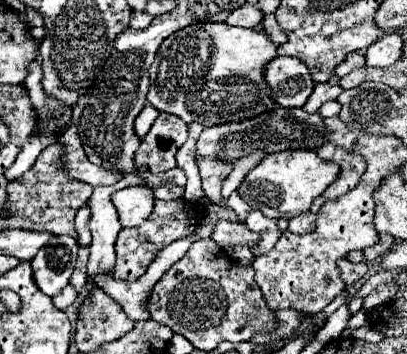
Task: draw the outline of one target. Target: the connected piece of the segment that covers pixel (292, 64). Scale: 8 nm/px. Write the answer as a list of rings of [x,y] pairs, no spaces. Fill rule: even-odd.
[[[275,57],[265,67],[271,99],[281,107],[303,107],[313,91],[313,79],[297,57]]]

